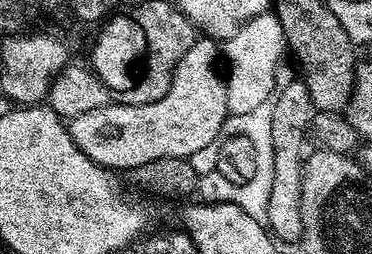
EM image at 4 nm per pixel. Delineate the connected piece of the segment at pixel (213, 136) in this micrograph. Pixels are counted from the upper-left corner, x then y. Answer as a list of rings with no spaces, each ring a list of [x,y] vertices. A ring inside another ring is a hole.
[[[205,36],[195,39],[192,48],[181,57],[180,63],[174,69],[174,82],[169,86],[164,97],[148,105],[111,102],[101,106],[100,109],[93,109],[92,112],[81,113],[80,116],[71,119],[68,124],[73,142],[98,166],[118,172],[126,168],[133,170],[140,164],[151,163],[152,160],[195,157],[194,154],[206,149],[210,144],[212,146],[217,141],[229,114],[225,79],[219,67],[218,70],[216,68],[217,60],[219,63],[220,48],[217,41]]]

